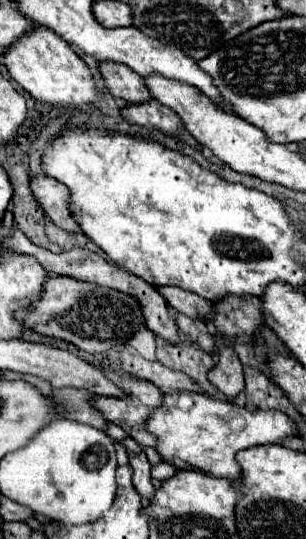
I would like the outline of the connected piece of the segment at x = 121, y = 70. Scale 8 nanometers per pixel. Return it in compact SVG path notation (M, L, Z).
M101 61L99 71L105 81L105 87L111 91L115 99L125 99L127 103L143 103L151 99L151 93L147 91L143 77L131 71L127 65Z

